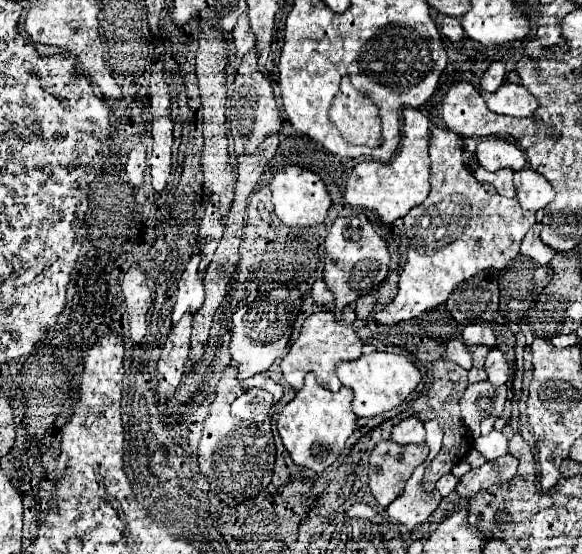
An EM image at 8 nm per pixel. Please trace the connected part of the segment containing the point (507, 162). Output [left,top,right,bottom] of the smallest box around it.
[476,136,526,172]

